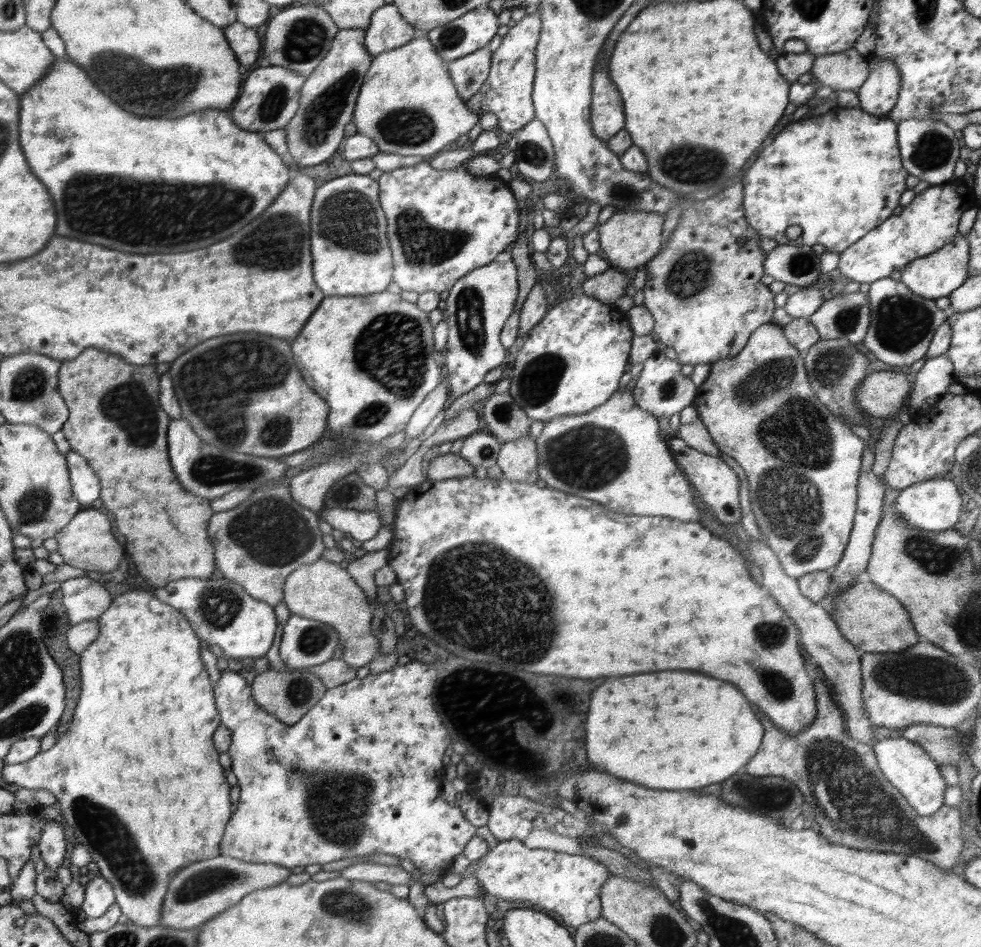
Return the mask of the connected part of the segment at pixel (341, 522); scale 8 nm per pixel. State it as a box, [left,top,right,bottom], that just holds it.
[320,507,383,543]

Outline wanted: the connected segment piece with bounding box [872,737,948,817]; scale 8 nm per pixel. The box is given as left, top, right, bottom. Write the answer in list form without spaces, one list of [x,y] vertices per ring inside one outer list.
[[[886,738],[872,746],[880,771],[902,797],[920,816],[930,816],[945,805],[944,796],[948,785],[940,774],[939,764],[932,757],[906,738]]]

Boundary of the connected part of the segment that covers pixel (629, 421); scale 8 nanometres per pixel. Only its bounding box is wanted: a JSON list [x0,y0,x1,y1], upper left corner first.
[535,388,702,522]

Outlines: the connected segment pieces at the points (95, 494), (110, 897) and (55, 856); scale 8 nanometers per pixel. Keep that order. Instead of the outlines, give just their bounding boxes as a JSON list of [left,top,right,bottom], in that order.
[[65,449,101,507],[80,875,116,918],[38,820,68,871]]

